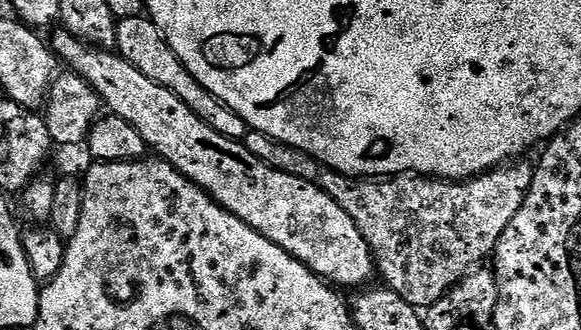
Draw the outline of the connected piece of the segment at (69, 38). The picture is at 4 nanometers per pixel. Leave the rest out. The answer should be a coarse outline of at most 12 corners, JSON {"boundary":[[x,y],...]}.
{"boundary":[[52,48],[147,150],[331,286],[374,256],[321,187],[256,159],[117,52]]}

